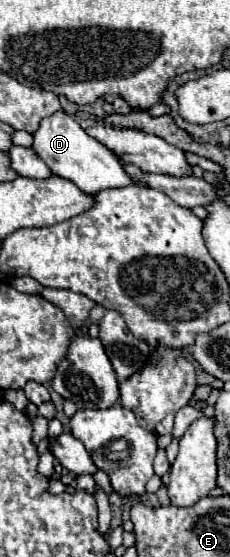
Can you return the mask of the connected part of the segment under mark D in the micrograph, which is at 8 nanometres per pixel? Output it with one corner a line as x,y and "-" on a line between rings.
63,111
41,119
41,127
33,133
33,149
53,169
53,173
73,181
83,193
97,193
101,189
111,189
111,187
139,185
137,181
131,179
131,175
127,175
123,163
117,159
115,153
111,153
99,141
91,139
81,129
81,125

